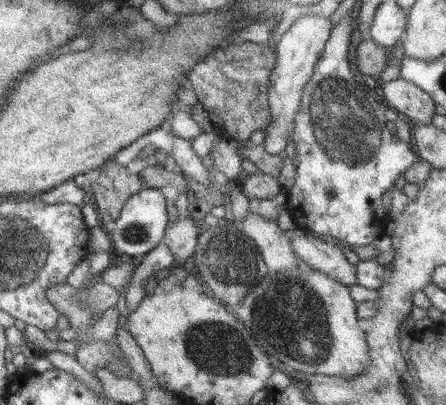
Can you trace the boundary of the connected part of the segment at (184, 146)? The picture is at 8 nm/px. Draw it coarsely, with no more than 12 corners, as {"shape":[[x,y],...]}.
{"shape":[[174,136],[170,157],[184,175],[202,185],[212,173],[192,151],[190,140]]}

